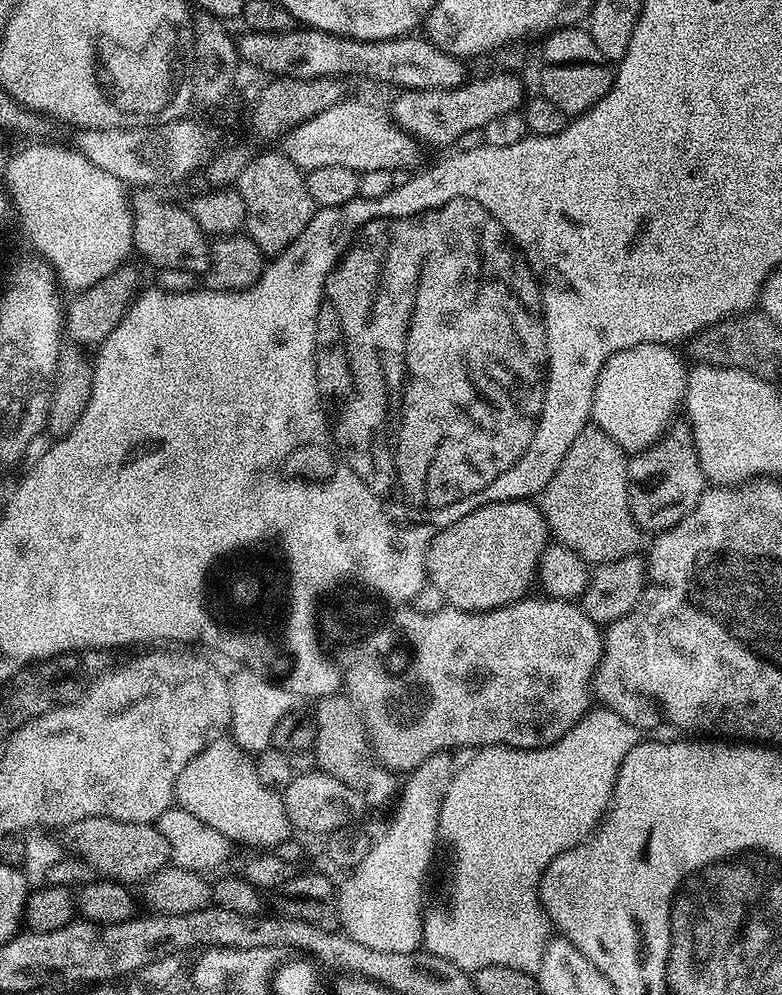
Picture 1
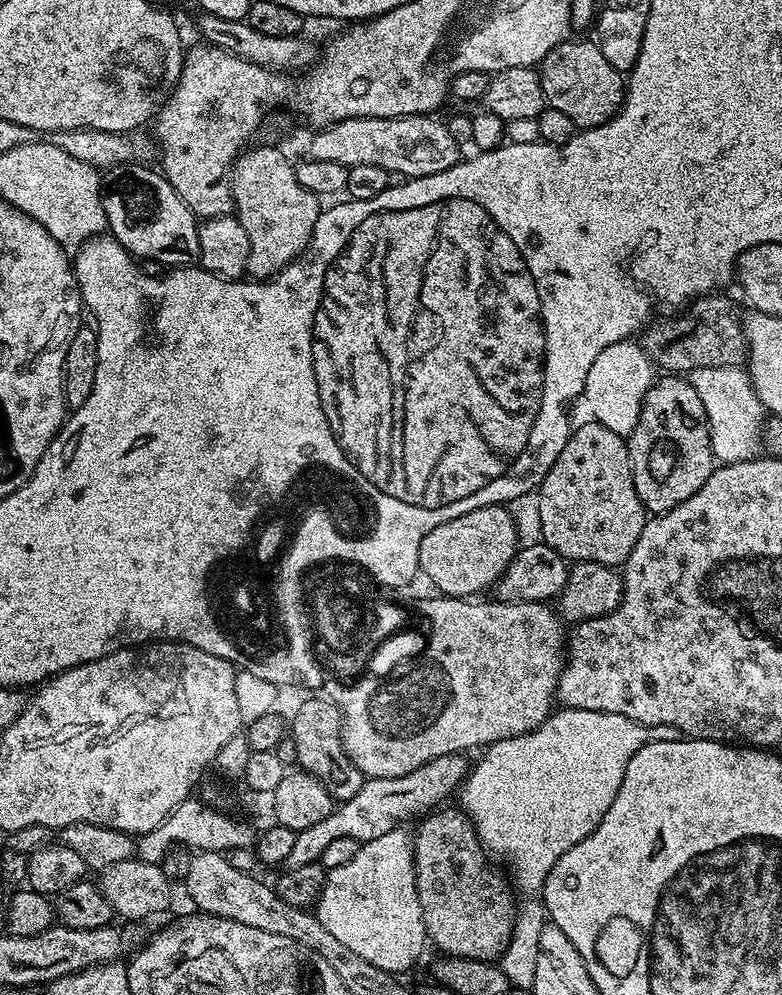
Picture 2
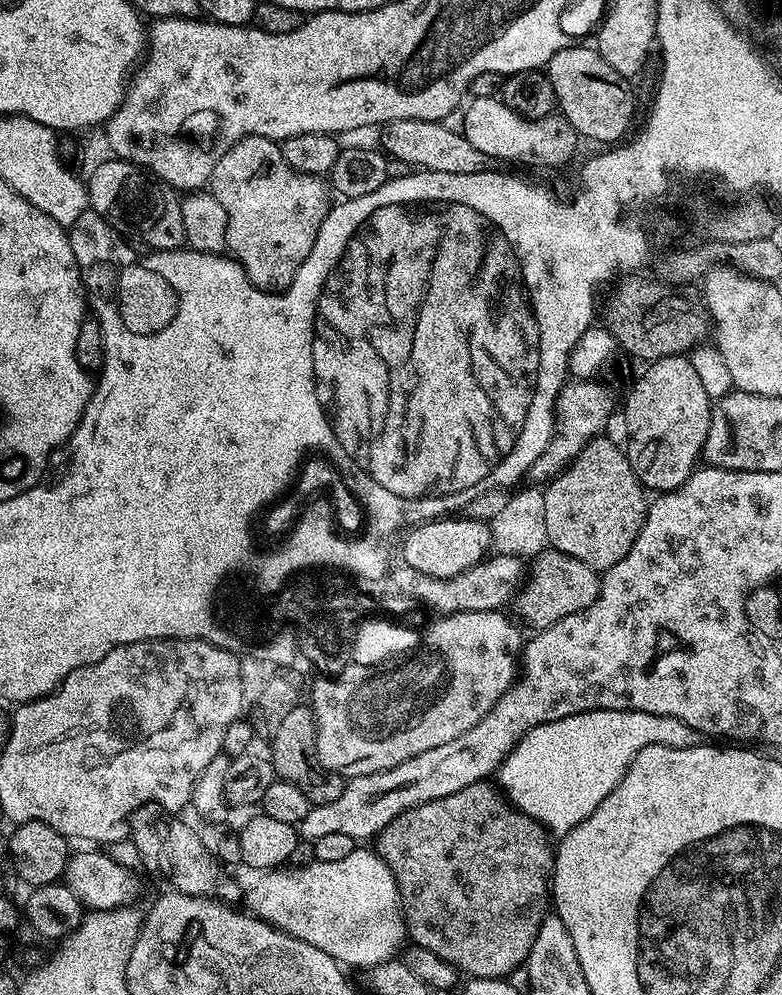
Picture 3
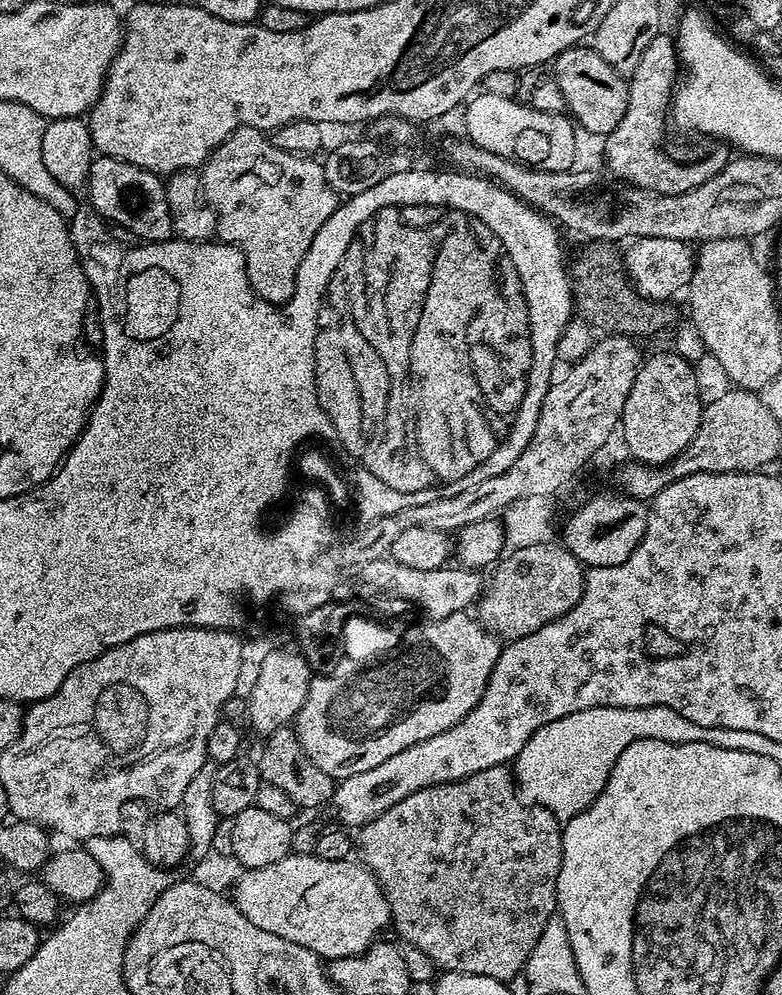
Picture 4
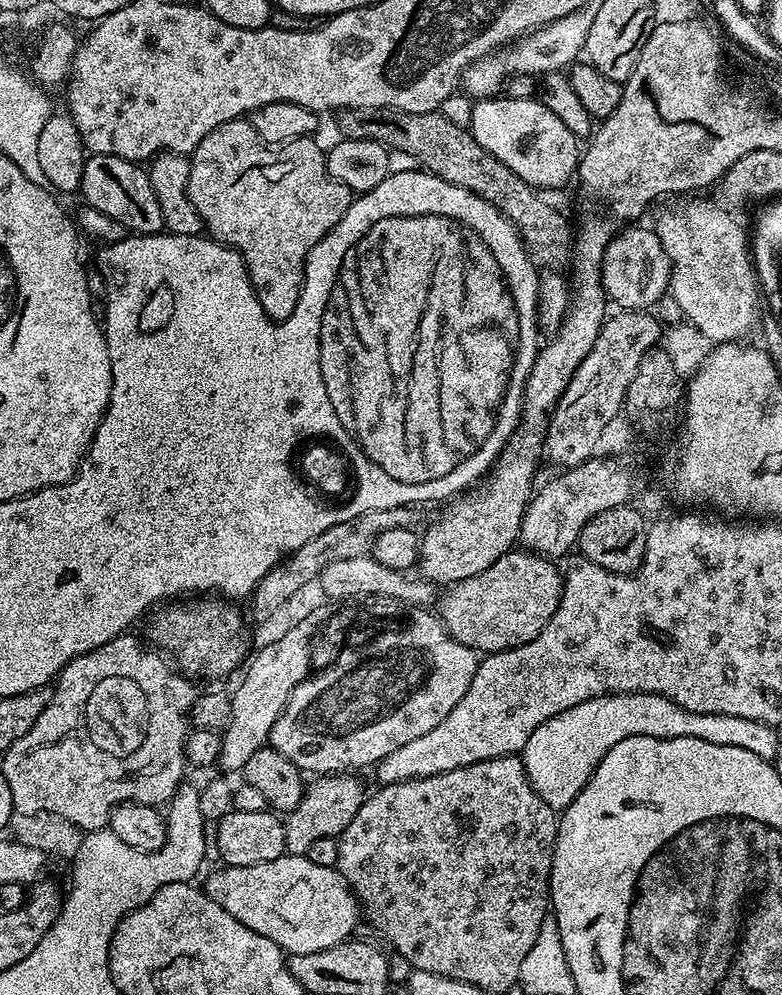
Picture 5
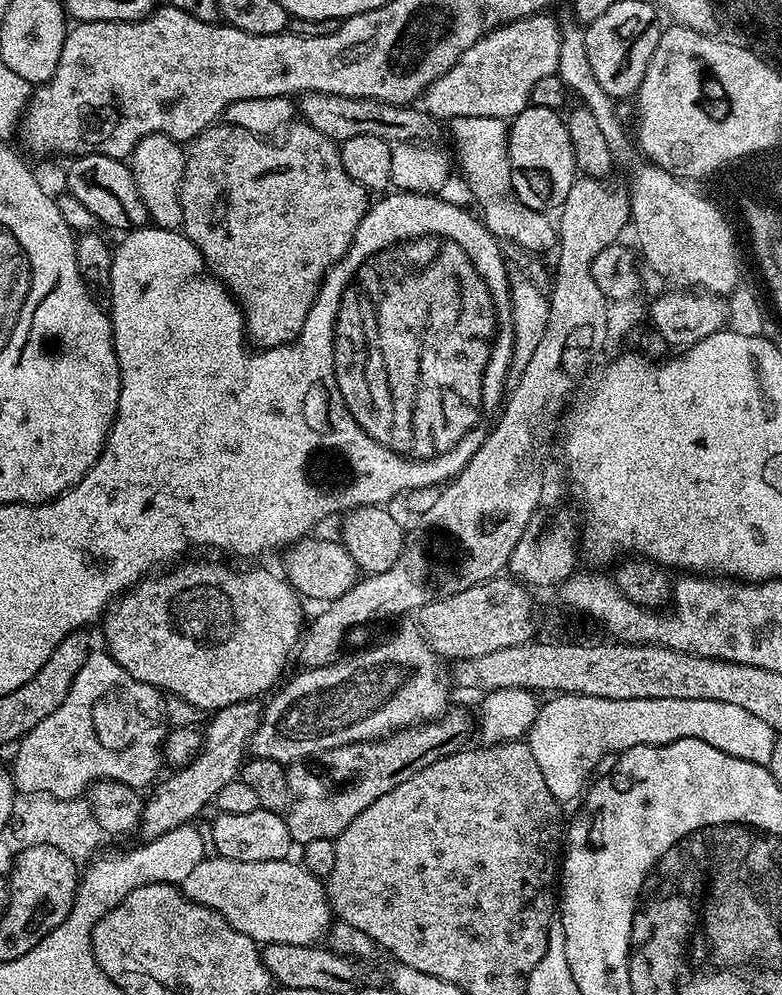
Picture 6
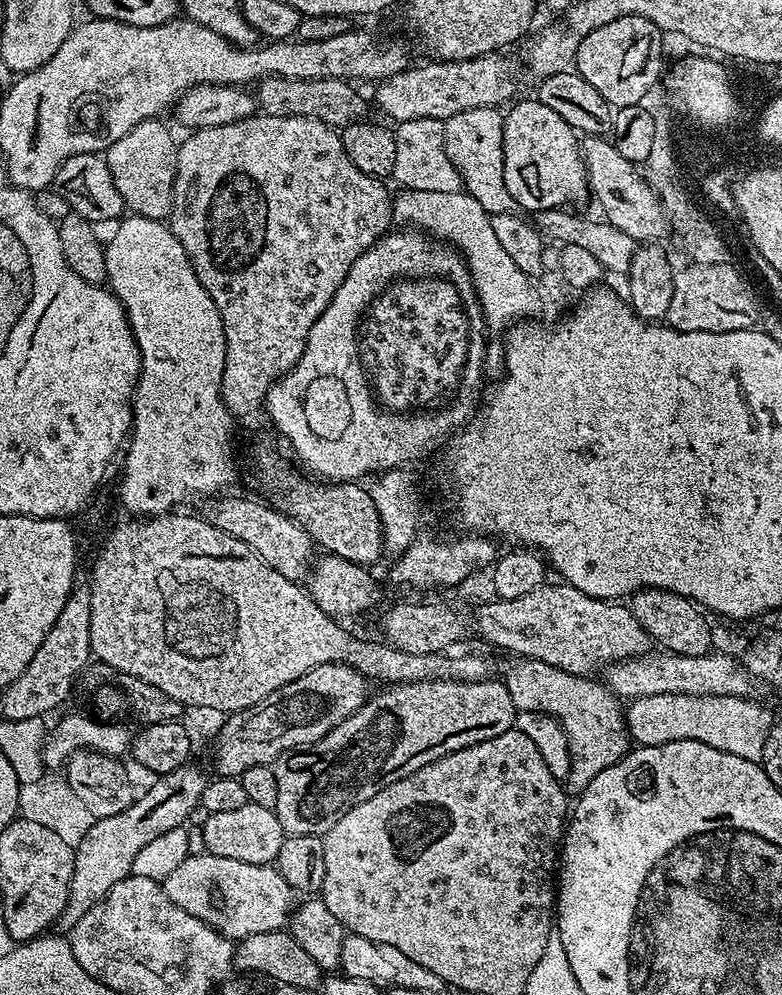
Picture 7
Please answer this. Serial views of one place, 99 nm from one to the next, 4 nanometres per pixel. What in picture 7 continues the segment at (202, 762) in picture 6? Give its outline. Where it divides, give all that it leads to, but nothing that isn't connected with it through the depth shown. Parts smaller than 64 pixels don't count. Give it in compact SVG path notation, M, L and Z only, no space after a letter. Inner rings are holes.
M189 762L178 770L168 772L165 776L156 776L153 779L152 789L145 796L144 793L137 795L136 799L132 801L132 805L126 810L122 810L122 814L110 814L109 816L93 819L90 830L86 830L86 838L82 838L82 842L75 845L74 848L76 853L74 874L70 882L70 892L66 898L66 906L54 925L57 933L71 933L73 926L80 921L82 914L86 914L86 910L90 910L90 906L94 906L100 901L111 888L118 886L118 882L122 882L127 876L133 875L134 858L138 858L138 853L145 846L150 846L150 842L154 842L154 838L166 834L166 830L182 828L188 824L190 812L195 807L200 806L202 790L206 790L209 781L209 777L204 776L203 770L195 768L194 764Z

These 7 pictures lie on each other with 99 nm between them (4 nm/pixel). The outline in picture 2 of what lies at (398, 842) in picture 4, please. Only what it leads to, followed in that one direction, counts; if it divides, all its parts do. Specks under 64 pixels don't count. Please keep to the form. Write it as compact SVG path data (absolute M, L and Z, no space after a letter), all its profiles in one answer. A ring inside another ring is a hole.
M441 807L425 815L419 821L420 829L415 829L412 841L418 902L422 906L424 919L424 934L430 941L431 947L433 944L434 947L441 948L440 952L445 957L457 956L464 959L496 962L504 955L512 937L512 931L516 925L518 900L509 881L505 877L504 881L498 873L488 869L488 864L484 861L485 849L476 836L476 829L472 827L472 821L468 819L467 814L459 807L448 807Z

